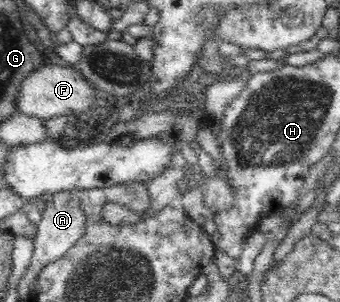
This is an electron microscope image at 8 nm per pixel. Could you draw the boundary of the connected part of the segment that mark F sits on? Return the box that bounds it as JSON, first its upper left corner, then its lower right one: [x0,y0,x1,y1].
[16,63,98,121]

